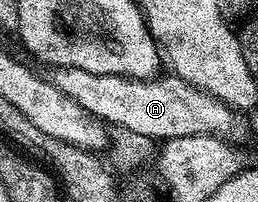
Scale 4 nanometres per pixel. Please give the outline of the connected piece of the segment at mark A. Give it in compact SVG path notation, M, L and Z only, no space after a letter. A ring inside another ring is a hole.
M53 68L51 81L59 91L67 94L67 98L71 98L71 102L79 102L83 110L106 125L118 124L118 129L148 136L157 142L184 135L207 134L225 138L237 124L234 109L172 74L133 80L129 76L91 74L78 68Z

